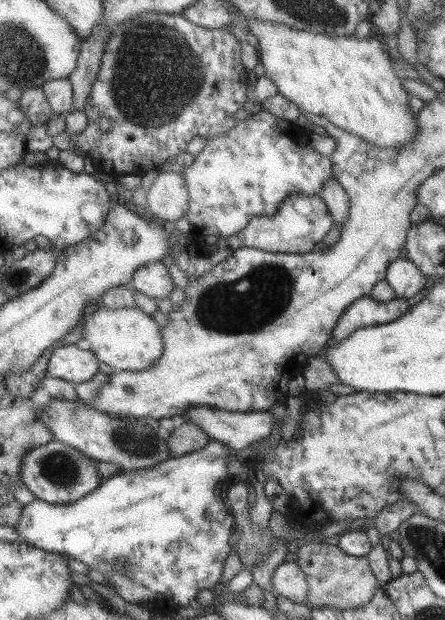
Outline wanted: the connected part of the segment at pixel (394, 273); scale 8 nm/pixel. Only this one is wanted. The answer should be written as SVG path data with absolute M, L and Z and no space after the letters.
M397 258L389 265L386 280L396 297L405 299L417 295L427 283L426 275L407 258Z

